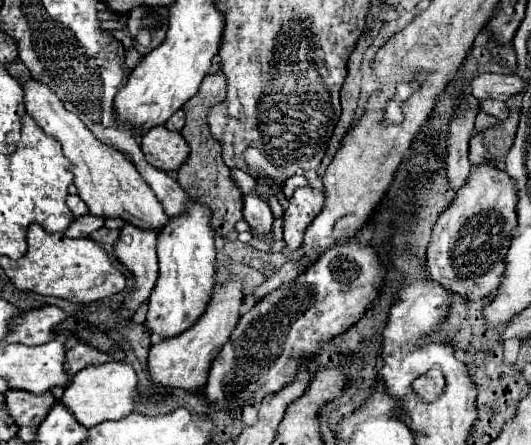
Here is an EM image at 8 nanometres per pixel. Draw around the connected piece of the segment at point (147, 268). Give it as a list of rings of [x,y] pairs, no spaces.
[[[124,223],[120,239],[114,245],[118,259],[134,273],[136,285],[130,297],[120,311],[122,319],[130,319],[140,303],[150,297],[150,291],[158,277],[158,257],[156,257],[156,239],[160,229],[140,229],[132,223]]]

